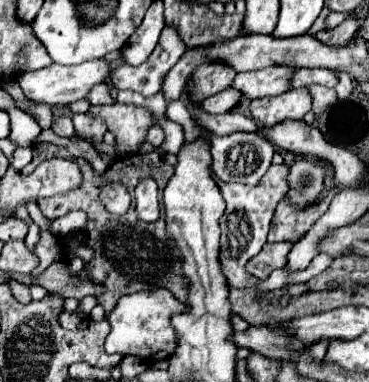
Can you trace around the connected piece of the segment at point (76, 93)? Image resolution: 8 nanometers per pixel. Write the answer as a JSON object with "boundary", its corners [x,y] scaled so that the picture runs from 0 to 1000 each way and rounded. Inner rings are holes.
{"boundary":[[[282,152],[266,157],[244,157],[244,162],[222,162],[222,168],[201,168],[201,173],[168,173],[168,168],[136,168],[103,188],[65,188],[54,204],[54,230],[65,236],[65,246],[98,267],[130,267],[130,272],[184,272],[184,267],[206,267],[228,251],[238,251],[238,241],[282,215],[298,199],[298,168]]]}

